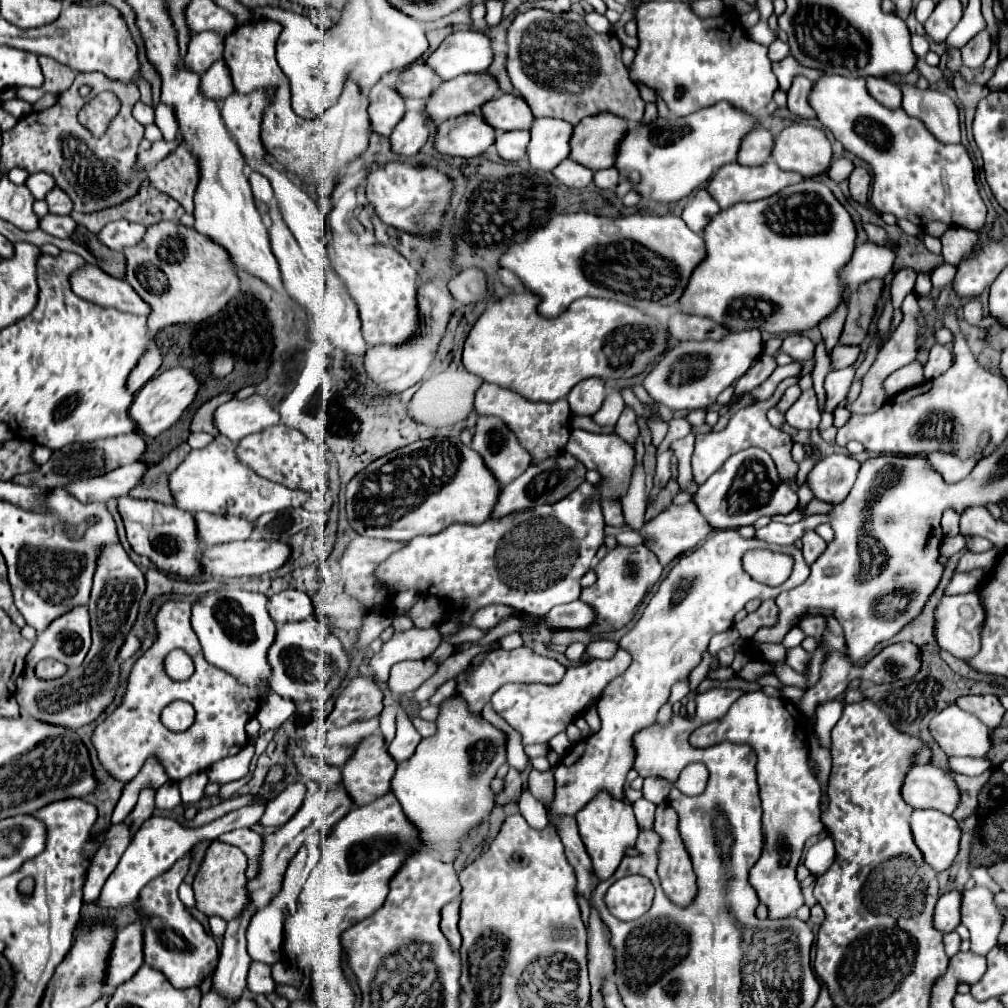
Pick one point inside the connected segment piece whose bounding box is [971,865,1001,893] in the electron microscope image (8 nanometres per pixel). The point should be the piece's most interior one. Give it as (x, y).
(979, 873)

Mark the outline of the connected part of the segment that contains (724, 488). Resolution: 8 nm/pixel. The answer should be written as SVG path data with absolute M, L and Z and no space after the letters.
M751 447L731 455L719 471L715 471L695 493L691 493L691 501L713 529L731 529L753 525L763 515L773 517L779 513L791 513L797 507L797 493L781 483L773 459L763 449Z

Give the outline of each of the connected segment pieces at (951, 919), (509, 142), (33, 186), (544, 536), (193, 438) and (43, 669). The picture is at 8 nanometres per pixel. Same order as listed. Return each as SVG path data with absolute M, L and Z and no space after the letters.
M949 891L939 897L933 923L935 923L935 929L943 933L951 933L957 929L957 925L961 923L961 893L959 891Z
M507 131L507 133L497 133L497 153L505 161L519 161L527 155L527 143L531 135L529 131Z
M45 171L41 173L35 173L35 175L29 175L29 179L27 179L27 183L25 183L31 191L33 191L33 195L37 197L37 199L45 199L45 195L55 187L55 179L51 177L51 175L47 175Z
M585 481L559 503L541 505L541 509L535 507L531 511L515 511L515 515L507 515L503 519L487 519L481 525L455 523L439 535L415 537L401 551L393 553L387 561L379 565L377 579L383 585L385 595L393 595L403 589L415 589L423 595L435 595L445 603L451 603L451 599L461 600L460 612L454 612L438 626L442 635L455 635L461 629L469 627L473 613L487 605L509 605L521 613L545 615L555 605L579 599L579 579L583 577L583 573L589 571L597 549L603 545L603 527L605 523L599 505L599 489Z
M191 433L187 443L191 445L192 449L203 449L203 447L207 447L213 439L215 439L215 437L209 435L209 433Z
M45 659L45 661L39 661L37 667L35 667L35 673L39 679L55 679L55 677L61 677L67 673L67 667L59 661L53 661L53 659Z

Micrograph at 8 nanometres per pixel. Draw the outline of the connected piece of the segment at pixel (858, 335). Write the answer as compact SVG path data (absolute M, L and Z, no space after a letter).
M871 279L867 283L859 285L859 289L851 293L847 321L845 321L839 343L859 345L867 337L871 319L875 315L877 301L879 301L881 291L883 291L883 285L885 285L883 279Z

